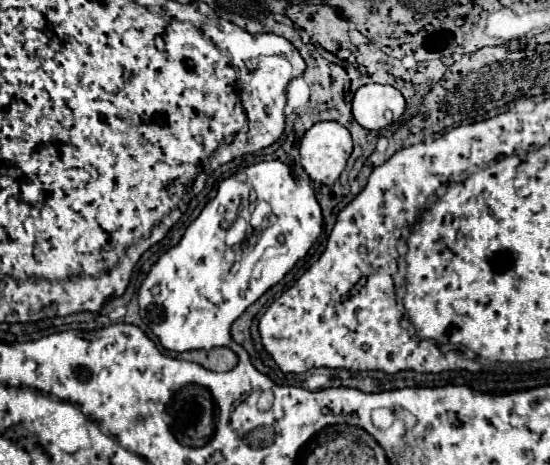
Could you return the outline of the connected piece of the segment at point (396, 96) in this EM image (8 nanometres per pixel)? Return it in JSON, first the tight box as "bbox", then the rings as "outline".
{"bbox":[352,85,404,131],"outline":[[[364,85],[352,101],[354,119],[368,131],[378,131],[398,121],[404,113],[404,97],[390,85]]]}

